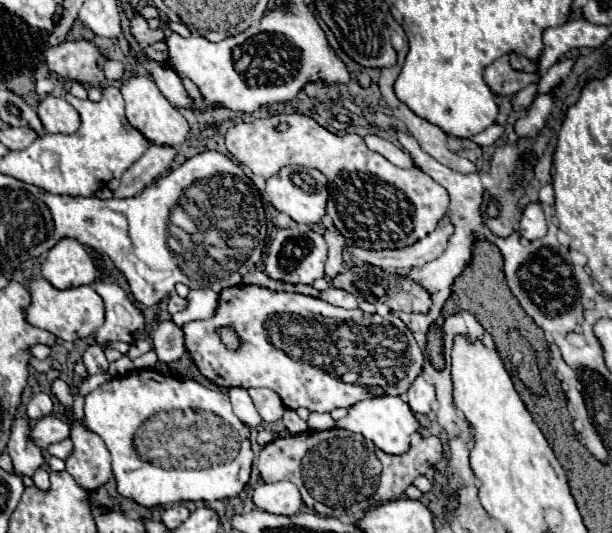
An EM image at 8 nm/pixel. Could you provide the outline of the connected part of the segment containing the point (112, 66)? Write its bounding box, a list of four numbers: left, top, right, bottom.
[103,59,125,81]

